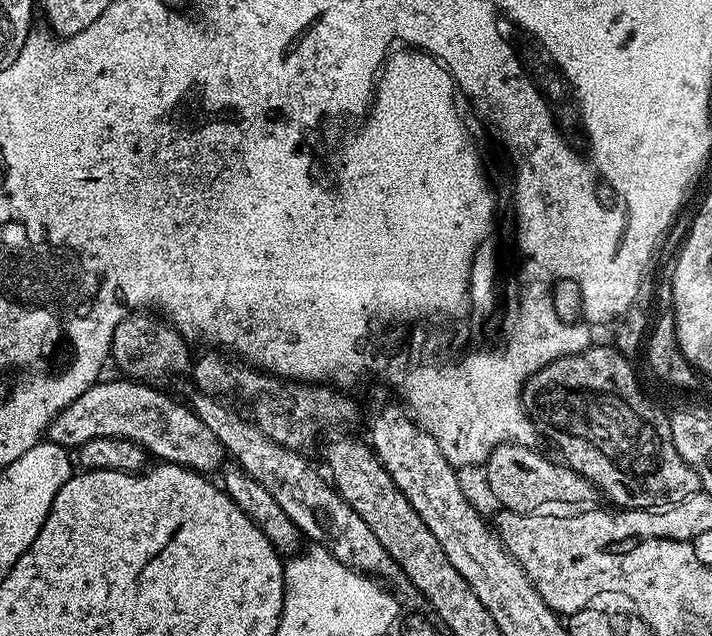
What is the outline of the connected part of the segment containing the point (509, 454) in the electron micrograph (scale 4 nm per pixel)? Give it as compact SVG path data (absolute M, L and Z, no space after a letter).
M507 442L497 445L489 454L486 463L488 470L488 488L492 491L492 496L501 505L501 509L510 512L527 514L529 512L540 512L543 504L572 504L568 506L584 506L589 503L588 495L594 492L592 481L578 475L567 466L555 464L552 460L547 460L544 456L539 456L535 447L520 445L515 442Z

